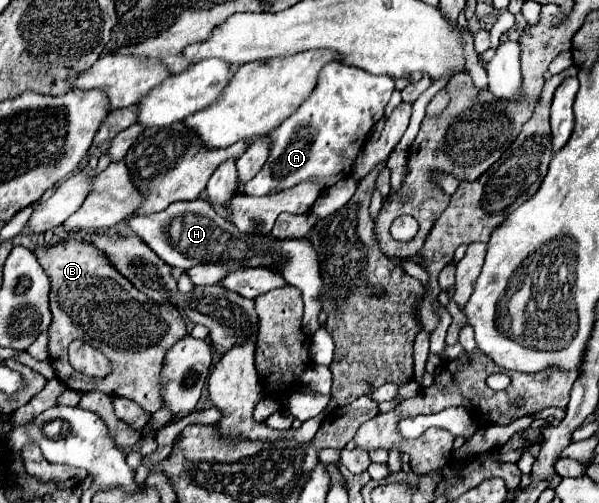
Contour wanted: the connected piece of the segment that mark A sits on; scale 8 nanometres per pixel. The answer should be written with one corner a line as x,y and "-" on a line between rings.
331,61
329,65
325,65
319,75
321,77
317,79
317,85
307,97
307,101
303,101
303,105
291,117
287,117
277,129
267,135
271,139
271,153
263,169
251,181
245,183
247,195
279,193
309,179
315,179
323,187
331,187
339,177
343,179
351,173
351,165
357,153
363,149
371,127
383,117
383,109
391,99
395,83
387,75
371,75
339,61

